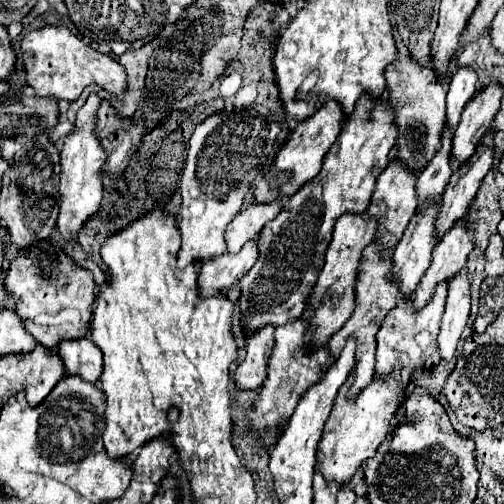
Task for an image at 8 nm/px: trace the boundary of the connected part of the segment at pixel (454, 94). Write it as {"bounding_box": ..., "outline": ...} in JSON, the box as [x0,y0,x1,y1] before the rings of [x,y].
{"bounding_box":[446,66,476,126],"outline":[[[460,66],[456,74],[452,76],[450,88],[448,88],[448,98],[446,98],[446,124],[448,126],[458,126],[460,114],[466,106],[466,102],[474,96],[476,92],[476,70],[472,66]]]}

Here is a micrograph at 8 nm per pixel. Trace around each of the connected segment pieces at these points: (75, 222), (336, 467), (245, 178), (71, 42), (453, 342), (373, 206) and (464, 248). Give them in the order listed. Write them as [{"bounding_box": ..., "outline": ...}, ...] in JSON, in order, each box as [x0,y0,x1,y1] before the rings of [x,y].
[{"bounding_box":[58,92,106,238],"outline":[[[94,92],[88,96],[86,104],[80,108],[72,132],[66,136],[60,164],[62,164],[62,178],[60,178],[60,214],[58,214],[58,228],[64,238],[72,238],[82,224],[94,216],[102,202],[102,168],[106,164],[106,150],[100,144],[100,138],[96,134],[96,114],[100,108],[100,96]]]},{"bounding_box":[318,368,406,484],"outline":[[[394,368],[388,376],[376,376],[372,380],[372,384],[368,384],[356,398],[348,398],[348,392],[350,392],[350,386],[352,386],[352,376],[354,376],[354,372],[348,376],[346,384],[340,388],[340,392],[336,396],[336,402],[334,402],[334,408],[330,412],[330,418],[326,420],[322,440],[318,442],[318,466],[320,466],[320,472],[324,476],[328,476],[326,480],[336,480],[338,484],[348,482],[352,478],[352,474],[356,472],[356,468],[364,460],[368,460],[368,458],[372,458],[376,454],[378,444],[386,438],[390,428],[396,426],[396,420],[398,420],[396,414],[400,410],[400,398],[404,396],[404,390],[406,390],[406,384],[400,378],[400,368]]]},{"bounding_box":[178,102,282,268],"outline":[[[256,102],[246,108],[220,110],[196,126],[188,142],[184,170],[180,174],[180,194],[182,194],[182,206],[178,214],[178,228],[182,232],[182,248],[178,252],[180,268],[186,268],[190,262],[212,260],[226,252],[226,244],[224,244],[226,226],[240,212],[246,196],[252,192],[252,182],[256,180],[256,176],[264,172],[268,154],[272,152],[280,132],[282,126],[276,120],[276,116],[264,104],[256,104]]]},{"bounding_box":[20,26,126,102],"outline":[[[44,26],[26,32],[20,44],[20,52],[26,70],[26,82],[34,88],[38,96],[54,96],[56,100],[72,102],[78,100],[88,84],[98,84],[116,96],[122,96],[126,88],[124,68],[110,54],[102,54],[84,44],[66,26]]]},{"bounding_box":[438,268,472,360],"outline":[[[464,268],[464,272],[456,274],[448,286],[448,300],[446,310],[442,314],[442,324],[438,332],[438,348],[444,360],[454,358],[458,338],[468,322],[470,314],[470,282],[472,274]]]},{"bounding_box":[368,160,418,246],"outline":[[[392,160],[388,164],[388,168],[378,176],[376,180],[376,190],[372,194],[372,202],[368,206],[368,216],[376,216],[380,226],[376,232],[376,242],[380,242],[380,246],[396,246],[410,222],[410,218],[416,212],[416,180],[418,174],[408,172],[408,168],[404,168],[398,160]]]},{"bounding_box":[416,216,472,308],"outline":[[[468,216],[456,220],[456,224],[442,236],[438,246],[432,254],[432,264],[422,276],[418,288],[416,288],[416,308],[422,308],[432,296],[434,286],[442,280],[450,280],[456,272],[460,272],[466,266],[466,258],[472,252],[472,238],[468,228]]]}]

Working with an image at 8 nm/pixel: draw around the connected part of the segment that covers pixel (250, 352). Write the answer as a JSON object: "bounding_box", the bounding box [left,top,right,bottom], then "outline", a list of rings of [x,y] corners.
{"bounding_box":[236,324,274,388],"outline":[[[272,324],[268,328],[260,328],[260,332],[252,332],[246,344],[246,358],[240,362],[236,370],[236,384],[240,388],[260,388],[268,376],[268,356],[272,354],[274,344]]]}

